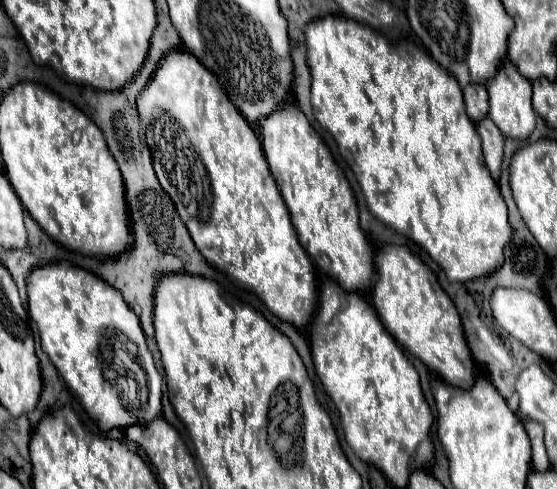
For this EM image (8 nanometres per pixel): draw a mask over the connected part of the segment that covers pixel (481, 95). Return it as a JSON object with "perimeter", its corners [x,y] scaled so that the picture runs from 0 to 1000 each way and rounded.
{"perimeter":[[[844,170],[833,178],[833,211],[840,239],[858,252],[876,235],[876,186],[869,170]]]}

